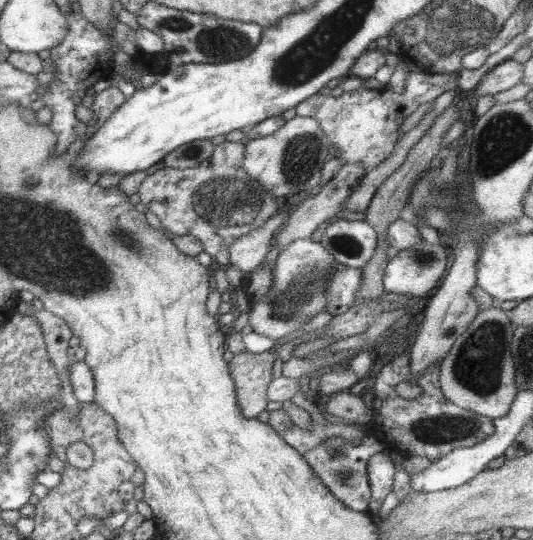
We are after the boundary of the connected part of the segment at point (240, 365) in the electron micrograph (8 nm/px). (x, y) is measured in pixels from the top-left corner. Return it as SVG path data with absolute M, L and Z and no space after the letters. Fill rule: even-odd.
M269 351L253 354L239 352L229 361L229 374L234 382L235 396L241 415L248 419L266 410L267 388L271 382L271 365L277 359Z

